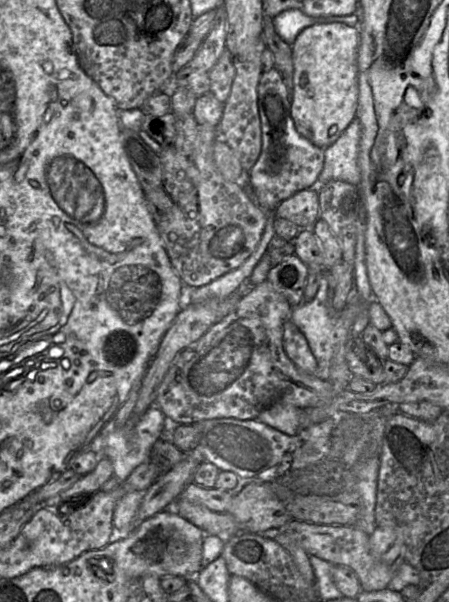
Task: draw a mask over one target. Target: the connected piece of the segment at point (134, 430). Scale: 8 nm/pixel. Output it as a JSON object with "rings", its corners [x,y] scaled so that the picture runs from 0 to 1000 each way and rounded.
{"rings":[[[336,674],[301,706],[294,693],[276,708],[261,708],[256,699],[247,696],[207,729],[198,746],[223,759],[245,762],[254,779],[254,791],[272,801],[305,774],[336,764],[339,743],[359,726],[365,699],[367,689],[347,674]]]}

